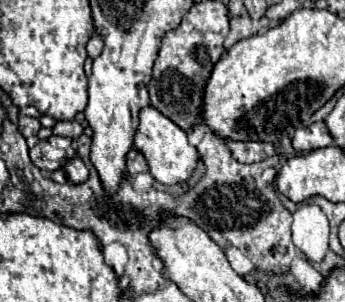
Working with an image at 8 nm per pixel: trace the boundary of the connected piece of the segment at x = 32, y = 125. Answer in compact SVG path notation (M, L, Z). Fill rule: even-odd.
M22 116L22 118L20 118L20 122L18 122L18 128L20 128L20 132L22 132L22 136L24 136L24 138L30 138L30 136L36 136L36 134L38 134L38 130L40 130L42 126L40 126L38 118Z

